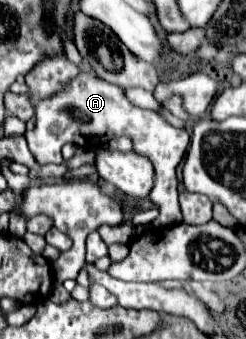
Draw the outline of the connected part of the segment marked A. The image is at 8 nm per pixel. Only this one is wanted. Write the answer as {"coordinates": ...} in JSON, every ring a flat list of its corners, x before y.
{"coordinates":[[78,74,76,78,66,82,62,90,40,100,34,112,36,112,36,126,32,132,26,132,26,140,30,140,30,152,34,154,40,166,62,164,60,150,64,144,74,144,80,148,96,148,96,144,104,144,110,138,128,136,132,140,134,152,150,158,156,170,156,182,150,192,150,200,158,204,160,216,154,220,154,226,166,228,182,222,176,190,178,186,176,166,182,162,190,142,190,134,184,128,174,128,168,122,164,122,156,112,130,104,122,88,104,82,92,74]]}

